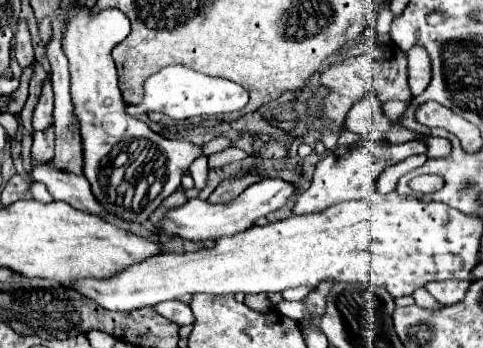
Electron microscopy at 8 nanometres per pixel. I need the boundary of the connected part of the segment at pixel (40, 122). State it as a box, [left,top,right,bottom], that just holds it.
[33,80,53,130]

